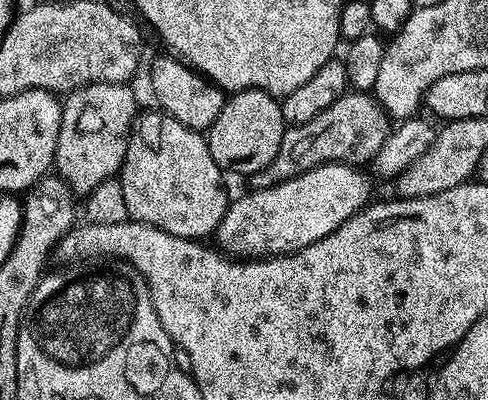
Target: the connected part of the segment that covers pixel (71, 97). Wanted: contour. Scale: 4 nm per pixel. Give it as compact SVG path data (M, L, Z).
M94 82L70 91L62 99L53 170L72 195L85 196L123 169L125 148L135 120L135 94L122 82Z

